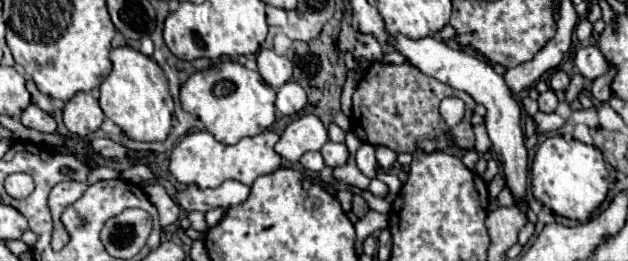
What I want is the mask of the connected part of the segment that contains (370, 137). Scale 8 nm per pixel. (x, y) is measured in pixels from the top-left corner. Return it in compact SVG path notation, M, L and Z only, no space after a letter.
M374 62L364 72L364 78L360 80L354 98L352 98L352 132L360 138L370 142L372 146L388 146L394 152L434 152L448 148L446 134L450 132L438 112L438 106L444 98L456 96L462 98L466 104L466 114L460 124L452 128L452 136L456 138L456 146L464 150L474 148L474 132L470 124L472 110L476 106L474 98L466 92L458 92L450 86L444 86L442 82L436 82L436 78L428 78L426 74L420 74L416 66L412 64L386 64L386 62Z

